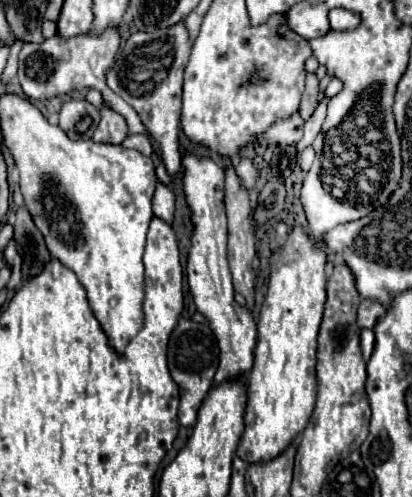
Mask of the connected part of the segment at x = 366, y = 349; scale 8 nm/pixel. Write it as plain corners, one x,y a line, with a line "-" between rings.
369,329
361,331
361,349
363,349
363,357
369,359
373,349
375,349
375,335

